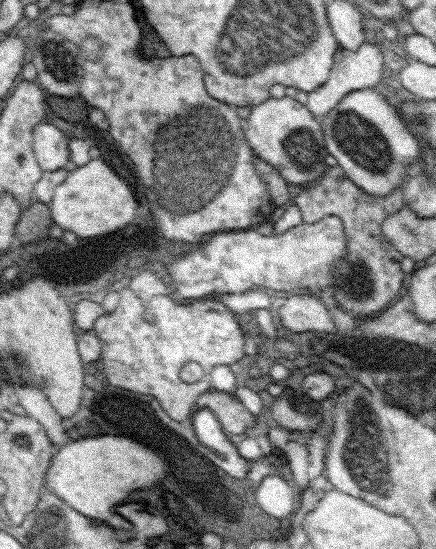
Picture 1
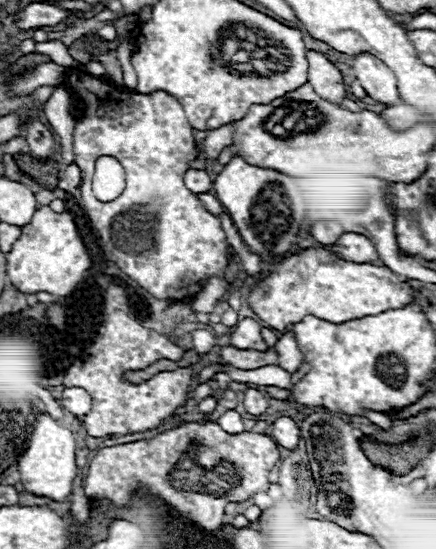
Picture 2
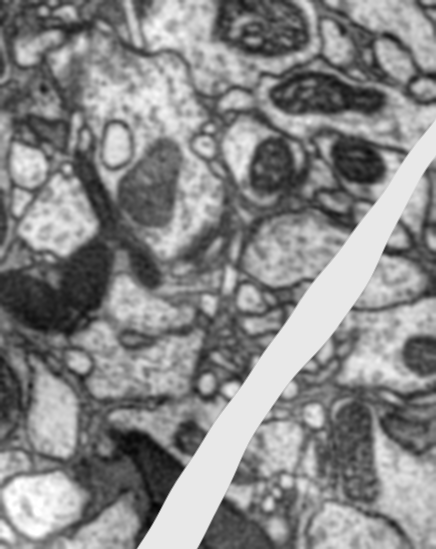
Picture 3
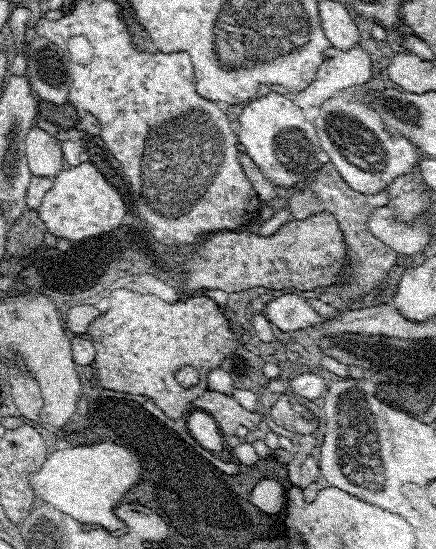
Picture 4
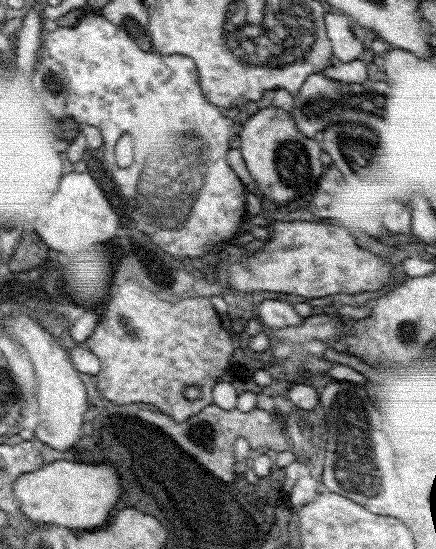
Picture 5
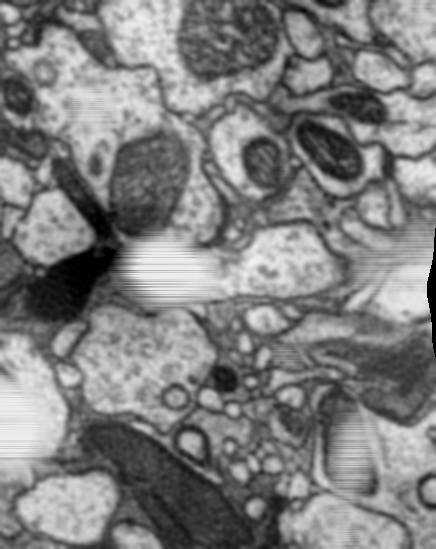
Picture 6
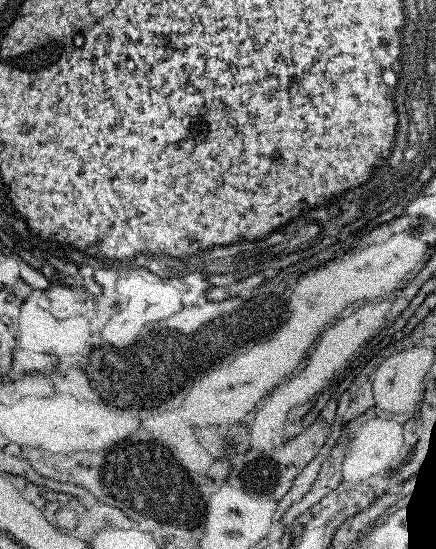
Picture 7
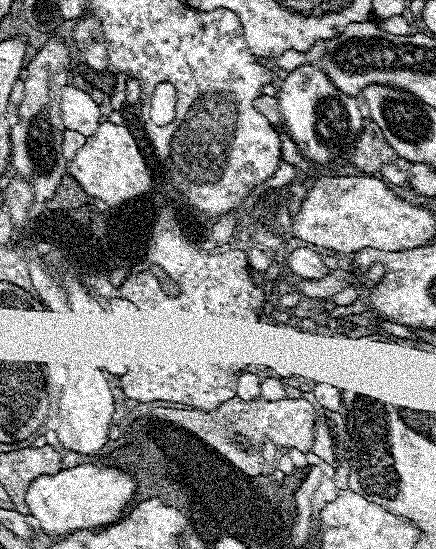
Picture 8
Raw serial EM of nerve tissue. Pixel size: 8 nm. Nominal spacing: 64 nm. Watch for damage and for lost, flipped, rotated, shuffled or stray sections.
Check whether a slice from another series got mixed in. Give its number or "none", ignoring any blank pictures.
7

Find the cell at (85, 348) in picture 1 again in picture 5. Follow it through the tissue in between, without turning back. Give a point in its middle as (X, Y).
(82, 360)

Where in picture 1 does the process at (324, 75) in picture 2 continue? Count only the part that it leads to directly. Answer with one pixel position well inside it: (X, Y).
(346, 20)

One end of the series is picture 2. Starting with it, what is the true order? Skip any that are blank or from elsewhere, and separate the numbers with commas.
2, 3, 8, 5, 6, 4, 1

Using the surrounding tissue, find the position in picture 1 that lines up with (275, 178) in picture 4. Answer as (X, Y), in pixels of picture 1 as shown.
(284, 183)

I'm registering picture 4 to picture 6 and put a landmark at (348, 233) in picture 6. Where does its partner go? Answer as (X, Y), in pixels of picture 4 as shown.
(373, 233)

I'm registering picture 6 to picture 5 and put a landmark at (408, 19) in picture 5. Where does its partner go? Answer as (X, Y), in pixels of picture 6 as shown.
(369, 18)

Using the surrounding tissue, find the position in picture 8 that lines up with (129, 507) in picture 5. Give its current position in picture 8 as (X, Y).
(151, 496)

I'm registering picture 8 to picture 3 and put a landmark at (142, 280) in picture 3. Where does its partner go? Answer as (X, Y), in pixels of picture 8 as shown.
(188, 240)

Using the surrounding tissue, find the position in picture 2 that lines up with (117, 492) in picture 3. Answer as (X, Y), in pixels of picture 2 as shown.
(116, 526)

